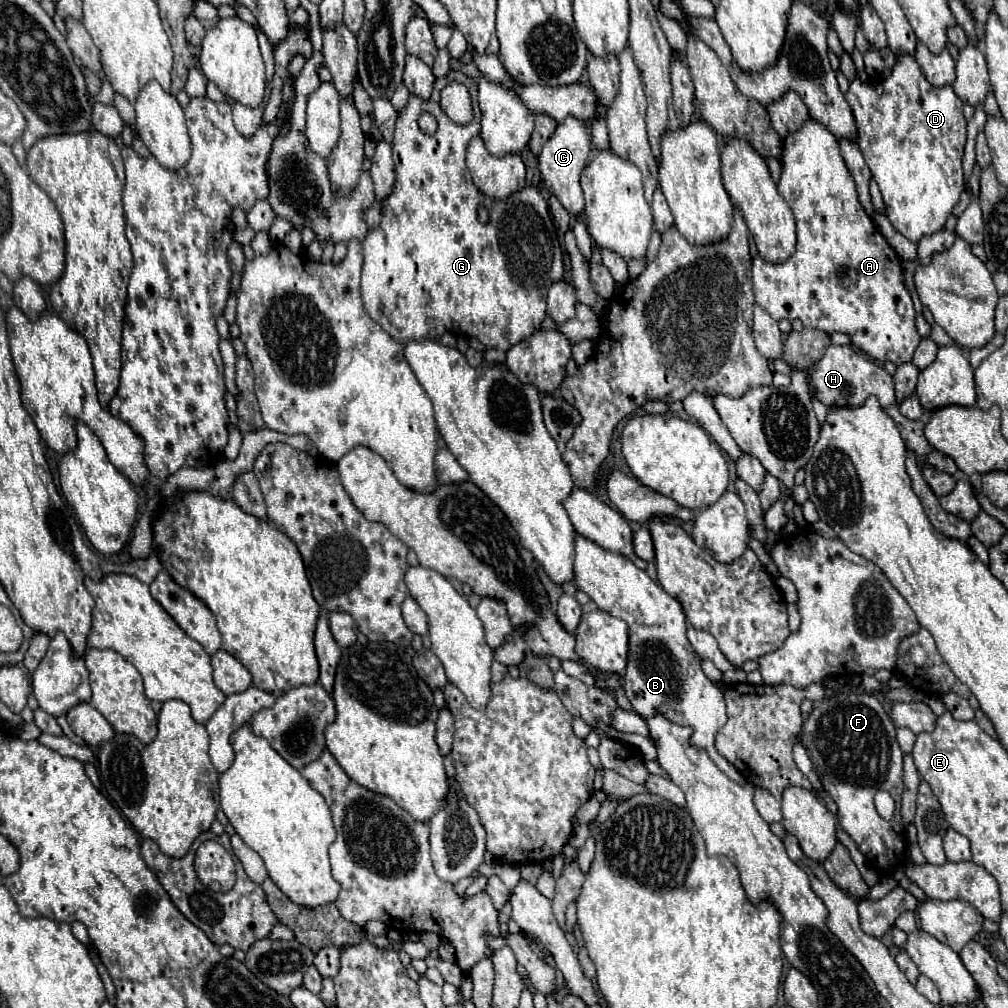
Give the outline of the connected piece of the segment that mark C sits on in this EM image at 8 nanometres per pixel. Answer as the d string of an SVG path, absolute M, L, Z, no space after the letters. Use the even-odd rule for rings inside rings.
M567 116L565 122L557 126L553 136L545 142L541 154L539 154L539 170L543 176L543 182L551 194L559 198L559 202L565 206L569 214L581 214L585 208L583 192L579 186L579 178L583 168L587 166L591 156L591 138L585 130L585 124L573 116Z

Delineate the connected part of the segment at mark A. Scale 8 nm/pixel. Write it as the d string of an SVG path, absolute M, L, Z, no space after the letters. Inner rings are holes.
M809 118L797 132L789 132L783 138L781 168L777 190L795 214L796 250L789 260L781 264L767 264L761 256L753 260L751 278L755 302L775 320L799 318L805 328L817 328L827 334L843 332L863 354L871 356L873 360L891 360L895 366L911 362L921 336L915 328L915 310L911 292L905 286L901 258L863 210L855 180L841 158L837 138L823 124Z

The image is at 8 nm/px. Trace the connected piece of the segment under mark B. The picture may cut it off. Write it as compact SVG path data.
M583 536L575 538L575 586L603 612L621 618L629 626L629 658L623 690L633 710L643 718L653 718L659 712L675 724L691 726L691 744L703 748L731 780L745 784L745 778L715 750L715 734L727 722L723 688L703 674L699 656L685 636L687 622L679 600L669 596L629 558L609 552Z

